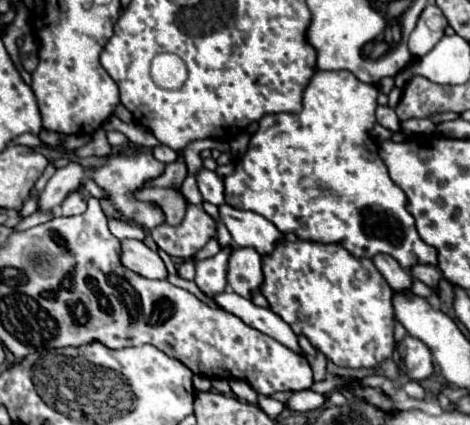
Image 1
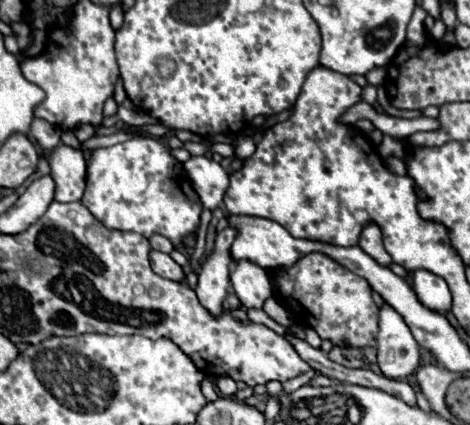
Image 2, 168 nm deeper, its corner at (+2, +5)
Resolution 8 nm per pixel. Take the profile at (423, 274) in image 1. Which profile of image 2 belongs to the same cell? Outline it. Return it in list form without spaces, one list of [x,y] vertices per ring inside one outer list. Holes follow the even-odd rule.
[[[416,270],[412,276],[414,276],[412,288],[414,288],[418,300],[428,310],[448,314],[452,308],[452,294],[448,290],[446,280],[428,270]]]

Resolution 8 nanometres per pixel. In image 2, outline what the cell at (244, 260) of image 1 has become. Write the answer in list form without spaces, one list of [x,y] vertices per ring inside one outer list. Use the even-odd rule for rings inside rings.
[[[246,260],[236,264],[230,274],[230,282],[238,300],[246,308],[262,308],[264,302],[274,294],[266,270],[256,264],[248,264]]]

